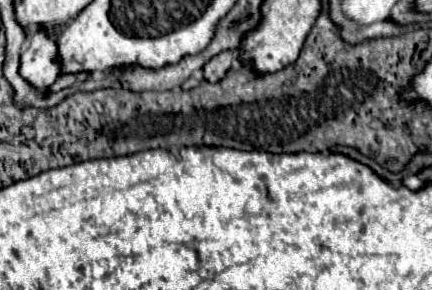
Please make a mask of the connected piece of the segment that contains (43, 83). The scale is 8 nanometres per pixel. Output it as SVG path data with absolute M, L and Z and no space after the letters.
M30 33L30 43L22 47L22 65L20 73L28 79L36 89L48 89L60 75L58 69L58 45L54 45L54 37L48 33Z

